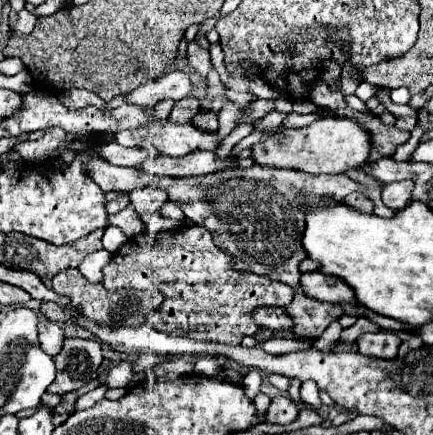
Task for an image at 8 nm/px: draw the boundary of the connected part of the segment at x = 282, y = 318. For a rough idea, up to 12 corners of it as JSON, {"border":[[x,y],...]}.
{"border":[[257,308],[253,318],[269,330],[291,330],[285,308]]}

